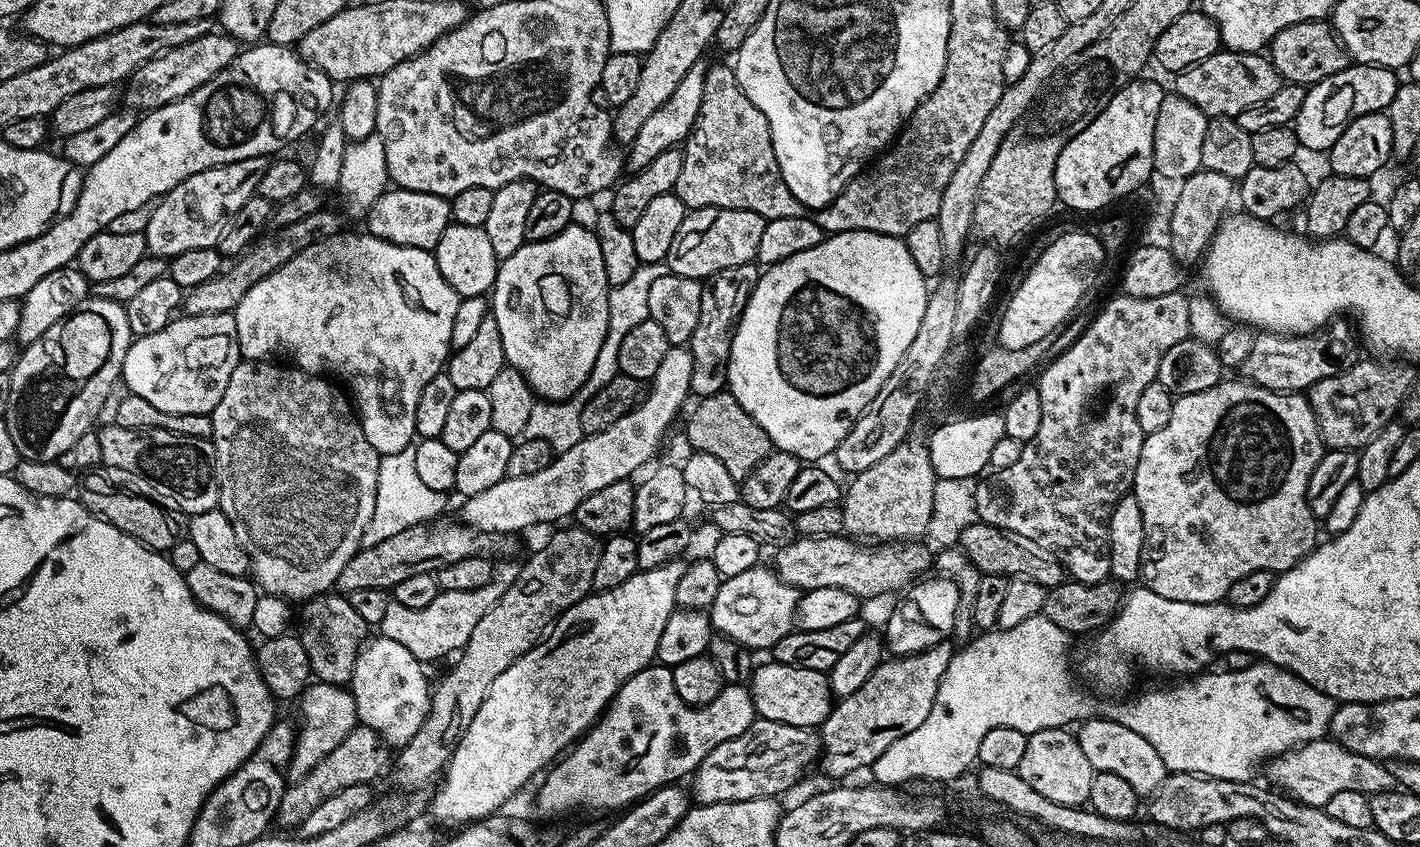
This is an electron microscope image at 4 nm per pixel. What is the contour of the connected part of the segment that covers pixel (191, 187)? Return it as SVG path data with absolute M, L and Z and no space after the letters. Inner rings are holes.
M255 156L221 164L218 168L188 176L178 186L171 188L165 196L159 197L143 233L148 252L153 256L171 258L182 254L182 250L215 248L230 218L242 210L246 198L257 195L260 179L269 163L269 157Z

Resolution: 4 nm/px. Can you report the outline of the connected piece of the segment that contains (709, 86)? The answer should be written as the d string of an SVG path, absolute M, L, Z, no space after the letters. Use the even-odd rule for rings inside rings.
M716 64L703 82L702 106L698 106L698 118L694 118L694 126L682 145L682 174L678 174L674 189L685 209L750 210L765 221L801 215L800 203L780 179L770 126L762 112L742 94L735 71L729 65Z

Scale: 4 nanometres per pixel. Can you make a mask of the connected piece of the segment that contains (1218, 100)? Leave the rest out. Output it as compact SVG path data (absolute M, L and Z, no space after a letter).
M1231 50L1215 52L1210 58L1175 73L1171 80L1171 91L1177 96L1186 98L1186 102L1198 106L1198 110L1202 110L1209 118L1217 116L1234 118L1242 114L1246 106L1266 102L1266 98L1278 94L1282 83L1278 70L1274 70L1272 61L1265 55Z

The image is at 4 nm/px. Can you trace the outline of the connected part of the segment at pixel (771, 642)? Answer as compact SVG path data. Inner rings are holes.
M757 566L743 574L734 574L729 580L721 579L717 597L710 607L712 627L717 633L744 648L771 650L779 640L794 630L796 607L801 589L790 586L771 567Z

